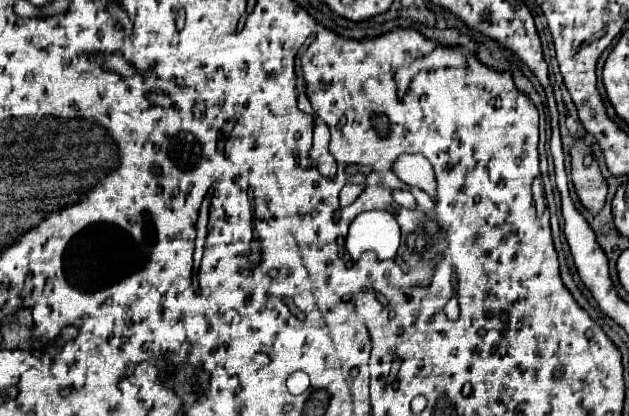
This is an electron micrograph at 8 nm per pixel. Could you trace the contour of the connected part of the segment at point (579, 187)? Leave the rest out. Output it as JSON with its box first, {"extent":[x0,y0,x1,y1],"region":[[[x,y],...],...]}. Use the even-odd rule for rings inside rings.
{"extent":[570,139,608,213],"region":[[[576,139],[570,149],[570,155],[572,155],[572,179],[574,179],[576,193],[582,205],[590,213],[598,213],[604,207],[608,185],[604,175],[600,173],[598,161],[592,155],[588,141]]]}

